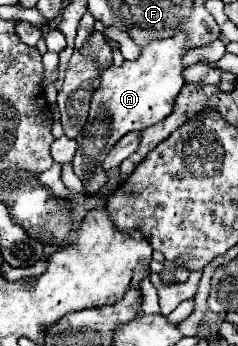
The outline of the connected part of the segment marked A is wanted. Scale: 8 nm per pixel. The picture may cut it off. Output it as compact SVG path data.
M179 32L171 38L153 40L151 44L141 48L137 60L125 60L119 68L111 66L103 70L101 84L91 96L89 118L83 126L81 138L77 136L77 154L73 158L73 170L83 180L87 194L99 192L107 176L101 168L107 152L119 142L121 136L143 130L147 126L165 120L173 112L173 104L177 94L181 92L185 78L183 78L183 56L187 54L187 34Z

